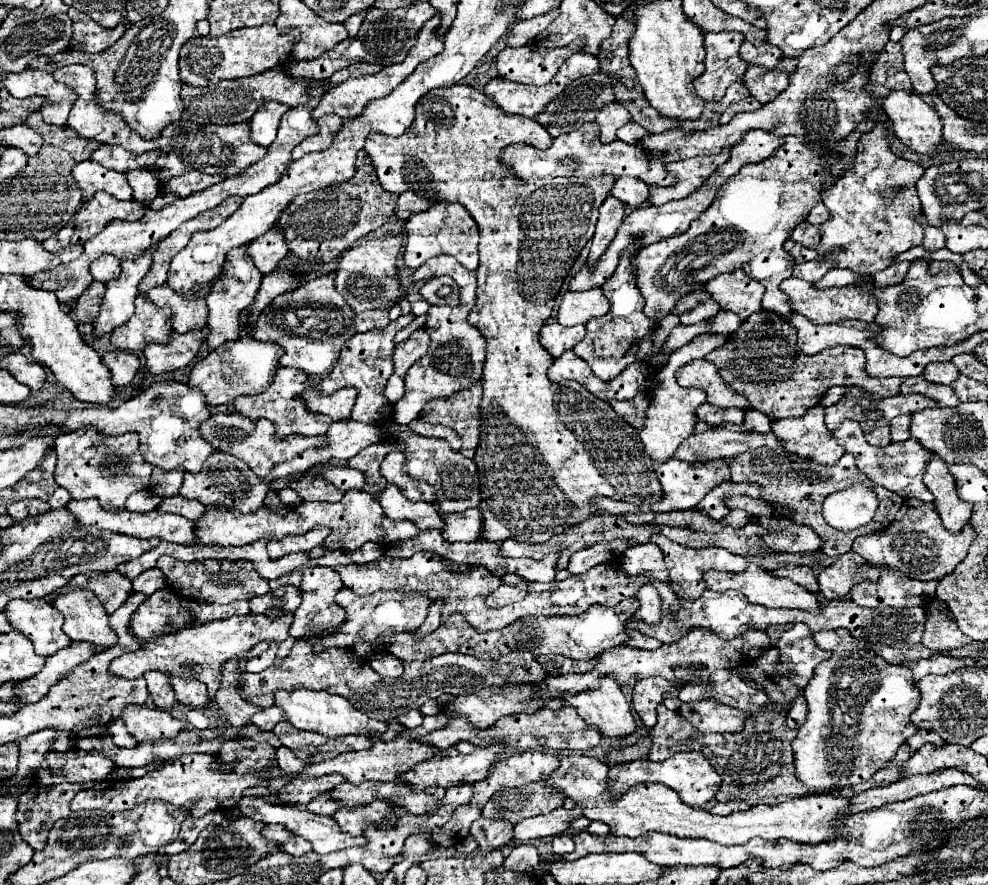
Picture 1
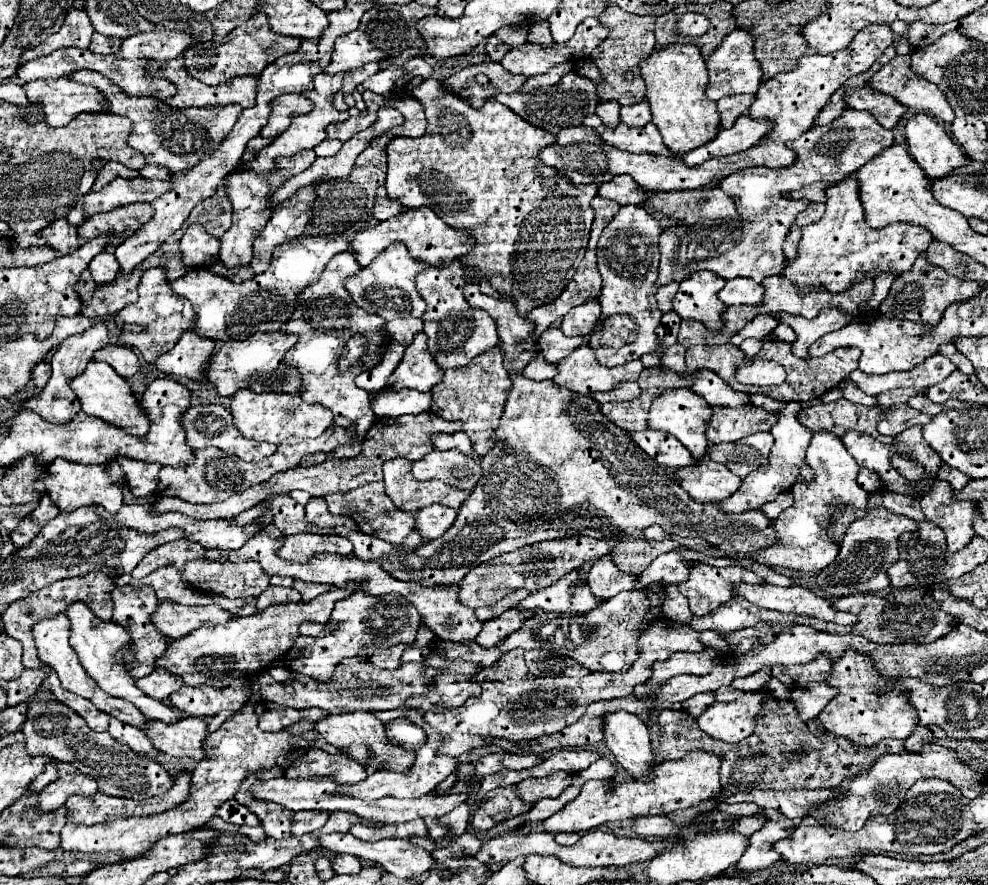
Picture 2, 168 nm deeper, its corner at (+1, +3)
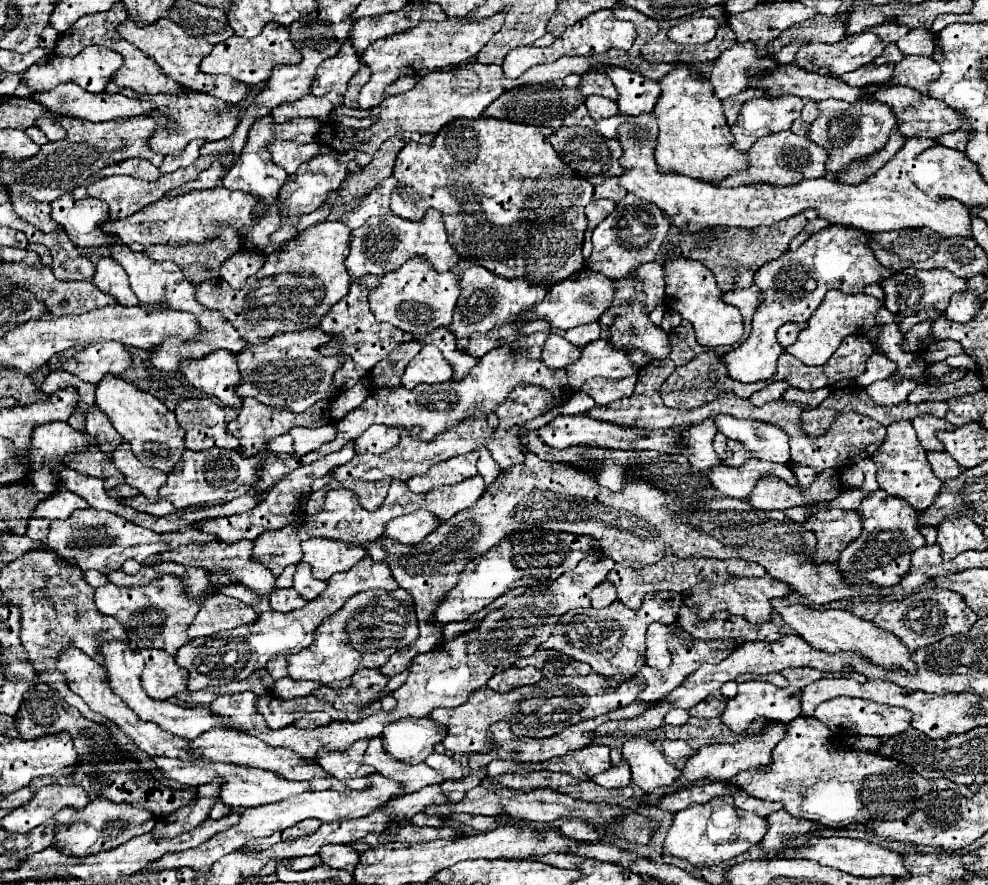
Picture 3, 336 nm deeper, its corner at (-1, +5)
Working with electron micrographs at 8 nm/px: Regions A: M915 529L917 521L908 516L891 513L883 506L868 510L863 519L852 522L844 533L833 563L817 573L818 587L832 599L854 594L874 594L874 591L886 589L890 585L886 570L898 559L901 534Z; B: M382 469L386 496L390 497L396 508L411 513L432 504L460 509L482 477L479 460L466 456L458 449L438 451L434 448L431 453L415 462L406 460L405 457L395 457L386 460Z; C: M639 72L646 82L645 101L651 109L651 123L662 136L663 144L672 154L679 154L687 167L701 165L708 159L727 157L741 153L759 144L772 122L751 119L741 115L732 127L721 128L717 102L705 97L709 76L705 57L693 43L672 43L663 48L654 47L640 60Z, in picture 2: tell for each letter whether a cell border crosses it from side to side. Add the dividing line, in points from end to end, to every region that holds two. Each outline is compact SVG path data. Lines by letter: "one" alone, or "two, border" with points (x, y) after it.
A: one
B: two, border (413, 462), (410, 471), (415, 479), (421, 481), (438, 479), (456, 488), (470, 490)
C: two, border (717, 132), (712, 139), (704, 144), (680, 155)

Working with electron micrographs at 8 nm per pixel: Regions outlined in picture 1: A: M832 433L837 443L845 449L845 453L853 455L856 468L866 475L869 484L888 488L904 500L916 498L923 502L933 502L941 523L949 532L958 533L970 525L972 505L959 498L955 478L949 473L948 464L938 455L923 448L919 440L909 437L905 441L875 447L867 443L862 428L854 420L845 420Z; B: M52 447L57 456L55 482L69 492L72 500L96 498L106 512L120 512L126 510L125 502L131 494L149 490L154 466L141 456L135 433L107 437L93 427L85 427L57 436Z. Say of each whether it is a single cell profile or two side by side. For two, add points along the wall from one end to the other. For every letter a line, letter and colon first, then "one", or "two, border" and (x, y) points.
A: two, border (931, 453), (924, 471), (923, 483), (932, 494), (933, 501)
B: one

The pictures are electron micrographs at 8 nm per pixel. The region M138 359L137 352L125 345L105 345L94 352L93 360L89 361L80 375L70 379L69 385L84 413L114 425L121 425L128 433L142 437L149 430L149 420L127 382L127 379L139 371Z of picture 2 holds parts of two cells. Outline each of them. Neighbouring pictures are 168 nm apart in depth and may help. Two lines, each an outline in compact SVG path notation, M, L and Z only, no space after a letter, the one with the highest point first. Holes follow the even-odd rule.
M105 345L93 354L93 361L107 363L123 379L129 379L139 371L138 359L137 352L125 345Z
M89 361L80 375L70 379L69 385L76 394L84 413L99 417L99 419L114 423L114 425L121 425L125 431L134 436L146 436L149 430L149 420L138 405L139 400L132 394L127 379L119 377L118 373L107 363Z

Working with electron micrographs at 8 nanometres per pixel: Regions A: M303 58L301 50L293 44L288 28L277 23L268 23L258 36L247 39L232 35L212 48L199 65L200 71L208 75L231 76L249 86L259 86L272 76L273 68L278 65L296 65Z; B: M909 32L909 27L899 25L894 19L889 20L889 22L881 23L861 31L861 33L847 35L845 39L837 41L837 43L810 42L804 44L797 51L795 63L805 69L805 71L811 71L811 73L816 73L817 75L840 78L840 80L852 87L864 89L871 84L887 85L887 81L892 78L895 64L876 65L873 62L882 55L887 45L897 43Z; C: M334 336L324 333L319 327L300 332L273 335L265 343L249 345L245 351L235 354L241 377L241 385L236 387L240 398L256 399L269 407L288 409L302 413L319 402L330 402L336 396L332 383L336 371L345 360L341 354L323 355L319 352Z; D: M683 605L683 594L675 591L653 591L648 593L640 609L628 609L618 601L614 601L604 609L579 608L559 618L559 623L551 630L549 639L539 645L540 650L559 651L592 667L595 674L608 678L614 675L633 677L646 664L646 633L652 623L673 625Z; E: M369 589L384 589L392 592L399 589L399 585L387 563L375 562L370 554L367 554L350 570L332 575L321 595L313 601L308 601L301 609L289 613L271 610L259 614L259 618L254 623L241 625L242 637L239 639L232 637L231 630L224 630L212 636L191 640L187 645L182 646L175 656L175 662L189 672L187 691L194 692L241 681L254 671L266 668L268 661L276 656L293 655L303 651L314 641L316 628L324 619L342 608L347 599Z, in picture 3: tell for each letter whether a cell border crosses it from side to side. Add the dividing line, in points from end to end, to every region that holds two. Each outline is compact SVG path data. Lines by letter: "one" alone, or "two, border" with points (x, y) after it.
A: one
B: two, border (872, 63), (863, 64), (857, 69), (844, 72), (838, 77)
C: one
D: one
E: one

